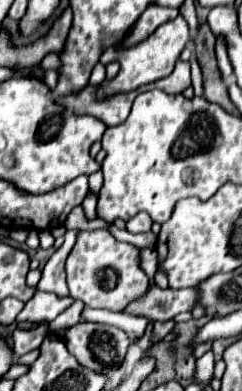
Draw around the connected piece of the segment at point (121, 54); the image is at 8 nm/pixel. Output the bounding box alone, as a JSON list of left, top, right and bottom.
[100,16,191,94]

